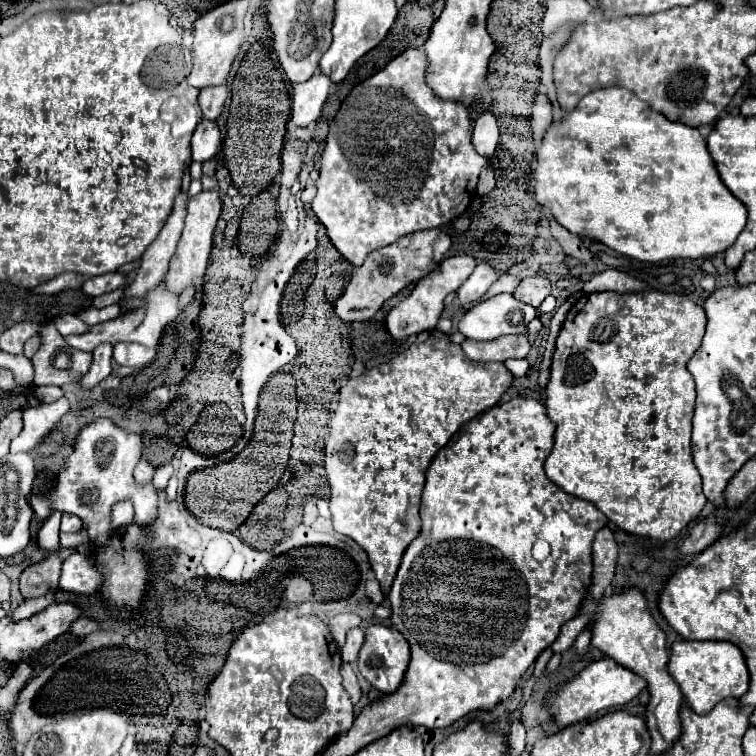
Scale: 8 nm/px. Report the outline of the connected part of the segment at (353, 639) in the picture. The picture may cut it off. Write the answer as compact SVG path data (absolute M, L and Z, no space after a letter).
M359 627L349 629L349 631L347 631L347 641L345 641L343 649L341 649L341 659L343 659L345 663L355 661L361 645L363 645L363 631L361 631Z

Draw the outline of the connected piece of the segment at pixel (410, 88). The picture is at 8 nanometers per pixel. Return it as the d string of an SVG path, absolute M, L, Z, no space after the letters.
M405 49L401 55L397 55L393 61L389 61L379 73L375 73L373 77L369 77L367 81L359 83L357 87L353 87L353 91L345 97L345 101L341 103L339 113L335 115L335 119L329 125L329 135L327 135L327 147L321 155L321 169L319 169L319 179L317 179L317 195L313 199L313 211L319 217L319 221L325 225L327 235L331 239L331 243L335 245L335 249L355 267L363 265L365 257L375 251L381 249L385 245L395 243L399 237L415 233L415 231L423 231L423 229L435 229L435 227L445 227L449 225L453 219L457 219L459 215L463 215L471 201L477 195L477 179L479 173L485 165L485 157L481 157L473 143L471 143L471 133L473 133L473 121L469 117L469 109L465 103L457 103L457 101L439 101L439 97L435 97L435 91L425 83L425 75L427 75L427 55L423 53L423 49Z

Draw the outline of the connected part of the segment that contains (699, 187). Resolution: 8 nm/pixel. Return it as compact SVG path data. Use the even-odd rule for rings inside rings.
M623 87L597 89L589 95L585 95L579 101L579 105L575 107L575 111L563 115L559 121L553 121L551 129L547 129L547 133L543 135L541 147L535 151L535 159L536 163L535 167L532 167L529 183L529 189L532 191L535 201L541 207L547 207L553 213L553 217L557 219L557 223L563 225L567 231L579 235L581 239L585 239L585 237L595 239L595 241L607 245L609 249L613 249L615 253L625 255L625 257L633 257L637 261L659 263L663 259L705 259L705 257L711 257L715 253L725 251L729 245L733 245L733 241L737 239L737 235L743 231L743 227L747 223L745 205L741 205L741 201L735 199L733 193L723 185L701 133L693 127L669 121L665 115L653 111L645 101L641 101L639 97L635 97L635 93L631 93Z

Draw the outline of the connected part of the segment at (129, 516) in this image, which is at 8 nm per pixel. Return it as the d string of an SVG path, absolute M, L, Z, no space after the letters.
M121 501L121 503L117 503L117 505L113 507L111 517L113 517L111 523L113 523L115 529L133 523L133 505L131 505L129 501Z

